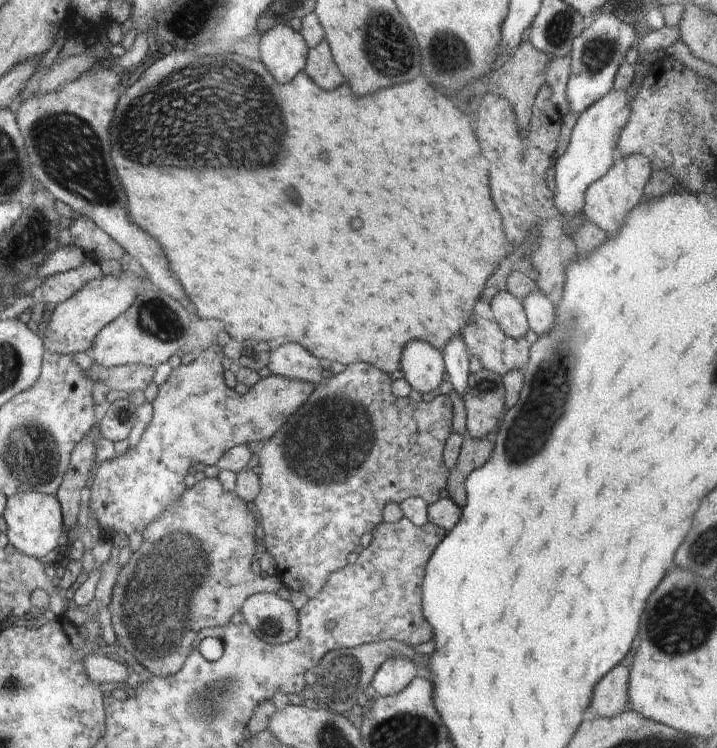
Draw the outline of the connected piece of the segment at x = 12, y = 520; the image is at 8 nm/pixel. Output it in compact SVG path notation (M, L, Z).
M17 492L7 498L3 514L7 528L8 542L16 551L42 558L61 544L63 536L63 516L61 504L55 495L45 495L37 492Z

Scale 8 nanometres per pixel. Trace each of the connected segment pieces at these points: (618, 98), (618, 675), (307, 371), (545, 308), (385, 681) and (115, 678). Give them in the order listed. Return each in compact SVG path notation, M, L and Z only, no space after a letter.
M613 88L578 117L567 150L555 164L557 190L553 201L563 216L581 216L586 189L602 178L614 162L620 133L629 121L631 100L628 91Z
M616 665L607 672L597 683L593 690L587 714L590 716L612 718L624 712L627 703L627 688L629 669Z
M286 343L270 351L269 369L274 375L319 384L322 380L320 359L298 343Z
M539 288L523 298L530 330L539 337L546 334L555 319L553 302Z
M392 657L376 671L372 686L383 697L397 695L416 677L416 664L402 657Z
M104 650L101 654L90 653L85 658L84 666L86 674L98 685L106 683L112 685L118 684L118 682L130 684L134 681L131 670L126 665L106 658Z

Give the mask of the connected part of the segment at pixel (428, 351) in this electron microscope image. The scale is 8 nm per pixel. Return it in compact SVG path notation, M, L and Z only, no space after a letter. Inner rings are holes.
M421 340L406 344L402 351L401 368L411 388L421 394L436 390L444 380L443 353Z

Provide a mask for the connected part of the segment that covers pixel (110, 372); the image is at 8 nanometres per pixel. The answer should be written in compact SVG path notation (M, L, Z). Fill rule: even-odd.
M93 362L91 370L84 371L94 382L102 381L109 386L109 390L122 390L133 393L145 390L152 383L152 375L156 368L143 364L122 365L117 367L101 367Z

